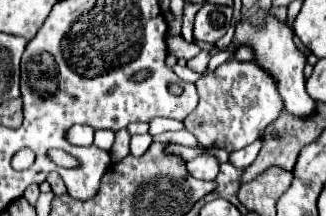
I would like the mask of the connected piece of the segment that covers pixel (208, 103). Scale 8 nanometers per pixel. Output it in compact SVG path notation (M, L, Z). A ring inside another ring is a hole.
M229 60L221 64L215 72L197 82L197 90L199 104L185 118L185 126L199 138L203 146L225 148L227 152L241 150L255 142L285 108L275 78L271 78L271 74L267 74L267 70L263 70L255 60Z

